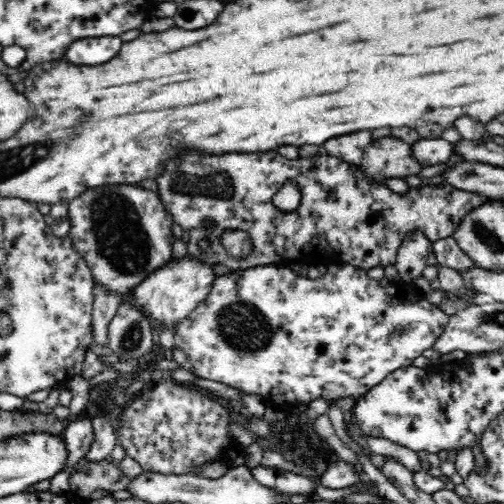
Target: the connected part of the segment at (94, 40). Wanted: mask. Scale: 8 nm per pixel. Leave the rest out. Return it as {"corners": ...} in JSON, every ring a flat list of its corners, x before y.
{"corners":[[109,34,105,37,85,37,73,42,65,52,66,60,84,66,104,64,114,58,122,46,118,35]]}

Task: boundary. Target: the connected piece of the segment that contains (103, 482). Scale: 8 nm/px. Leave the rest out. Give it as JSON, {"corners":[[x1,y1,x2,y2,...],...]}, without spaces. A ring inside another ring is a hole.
{"corners":[[110,458,86,464,83,471,68,477,69,492,88,500,94,490,105,490,127,496,132,478,126,476]]}

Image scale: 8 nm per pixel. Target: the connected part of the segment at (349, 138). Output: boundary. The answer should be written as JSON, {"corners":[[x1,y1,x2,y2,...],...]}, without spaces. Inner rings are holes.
{"corners":[[354,132,340,138,330,138,330,142,324,142,324,148,332,156,340,156,350,164,360,165,364,150,370,146,370,142,372,142,370,132]]}

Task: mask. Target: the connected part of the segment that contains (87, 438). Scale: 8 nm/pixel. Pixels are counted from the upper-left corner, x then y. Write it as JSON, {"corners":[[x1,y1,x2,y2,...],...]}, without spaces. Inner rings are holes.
{"corners":[[77,418,67,421,67,425,61,435,66,445,66,463,63,472,72,471,82,456,88,452,94,433,92,433,92,421,88,418]]}

